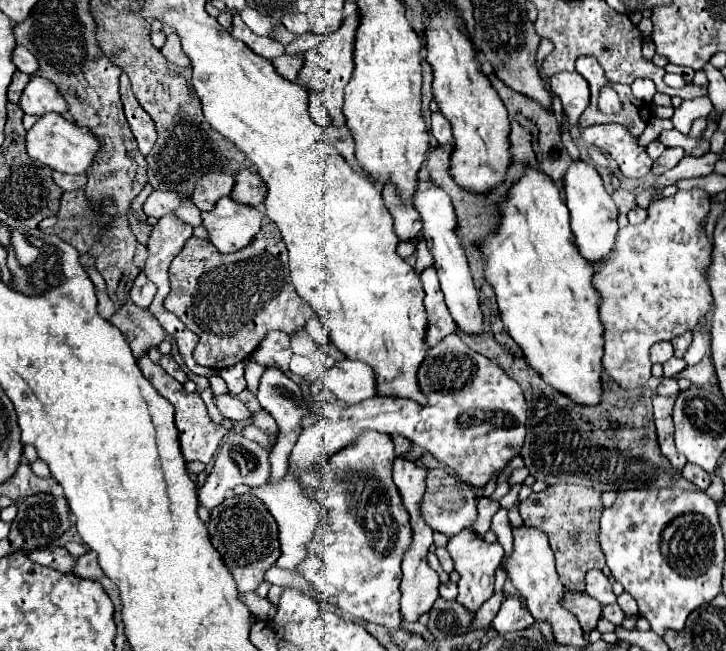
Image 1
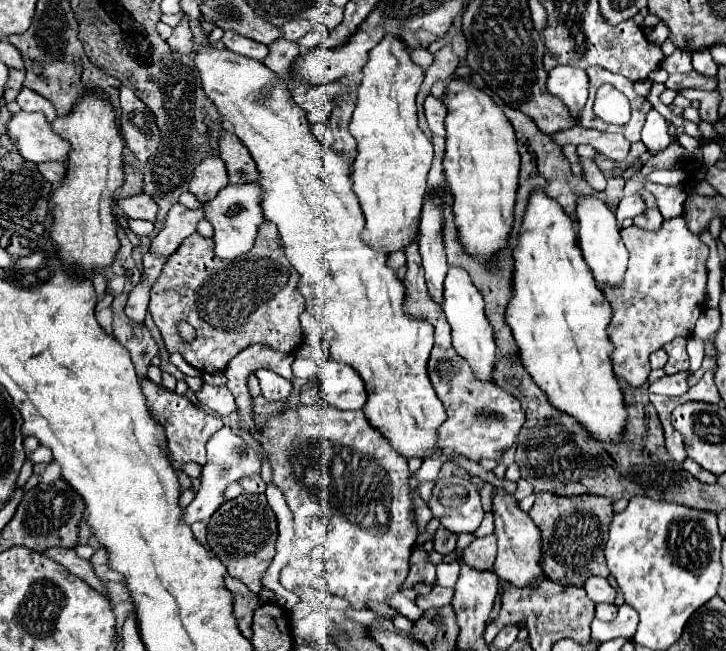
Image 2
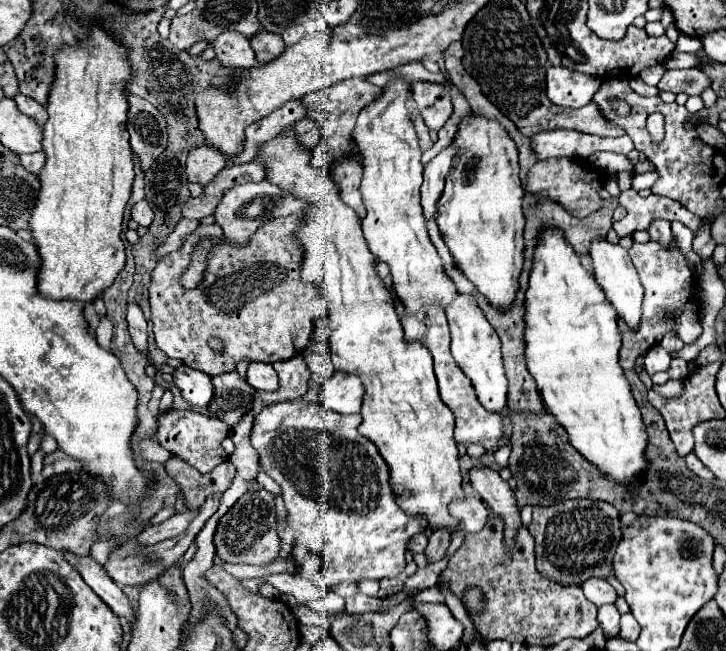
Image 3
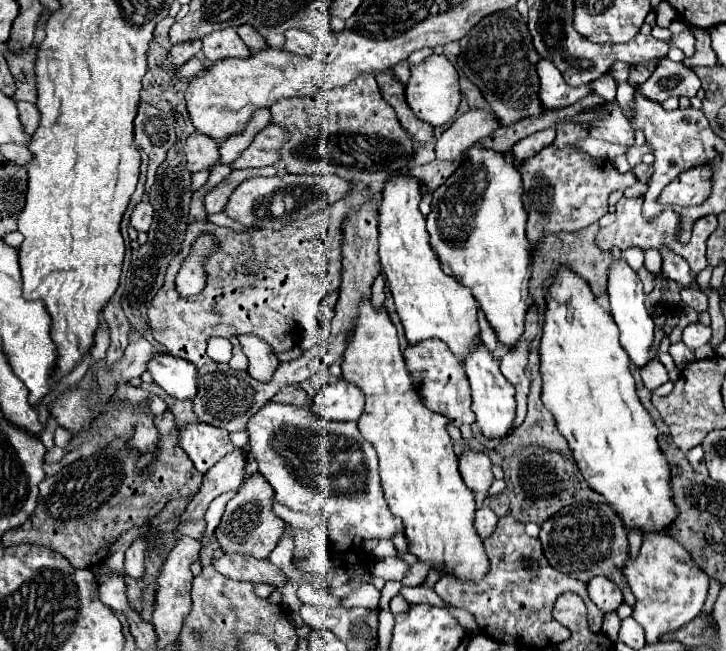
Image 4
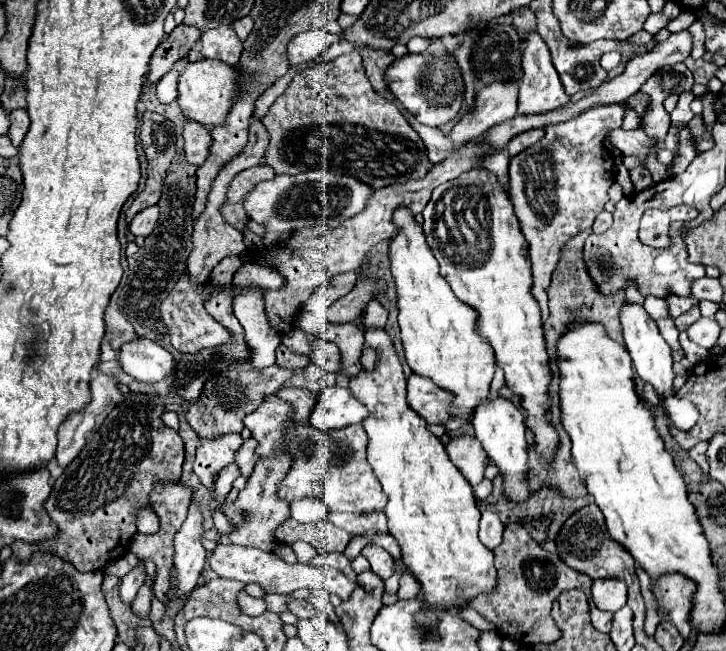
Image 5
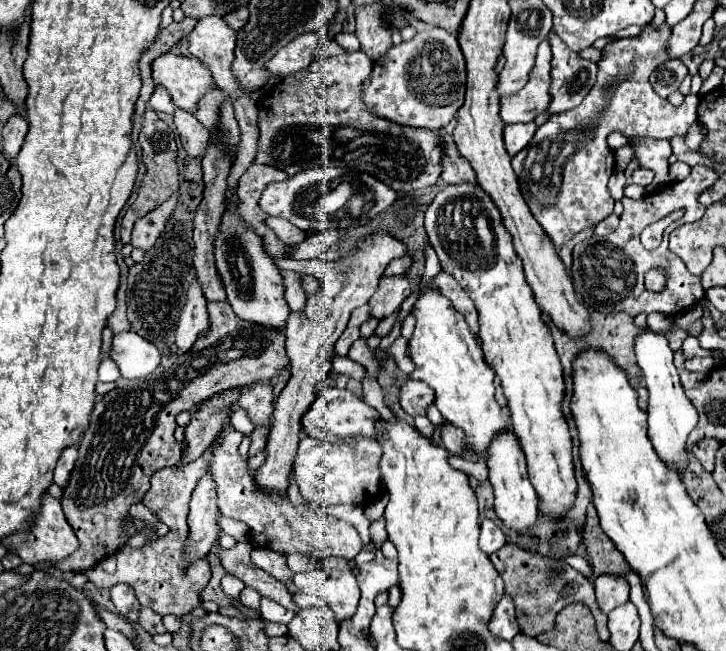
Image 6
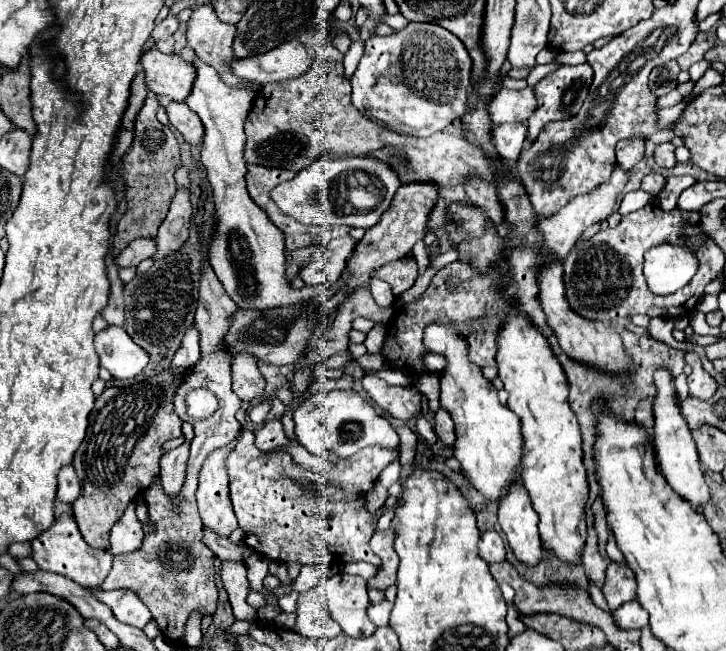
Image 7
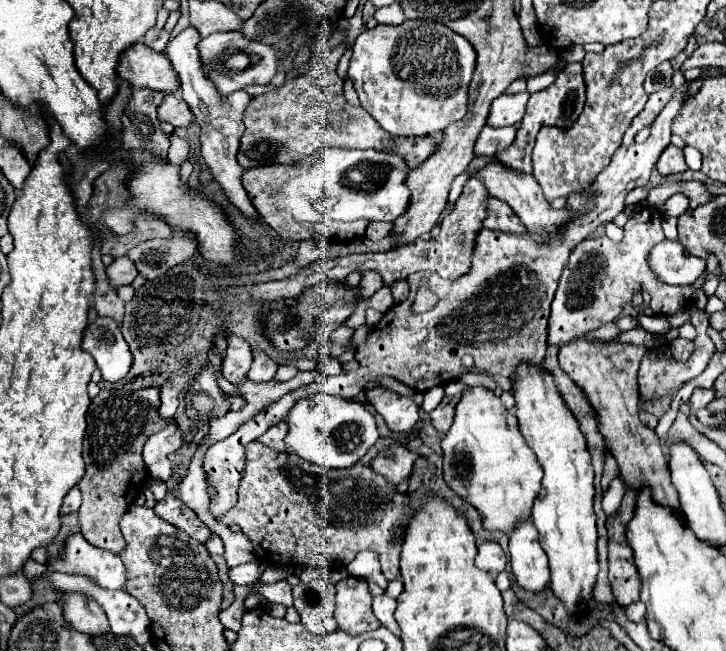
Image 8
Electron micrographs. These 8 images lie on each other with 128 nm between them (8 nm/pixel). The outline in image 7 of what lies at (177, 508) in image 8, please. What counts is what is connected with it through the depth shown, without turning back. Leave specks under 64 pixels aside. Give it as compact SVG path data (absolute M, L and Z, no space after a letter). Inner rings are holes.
M190 442L170 450L160 460L160 468L162 468L160 482L168 494L176 494L184 484L184 474L186 474L186 466L188 466L188 452L190 452ZM204 532L204 544L222 562L244 562L246 560L246 546L244 544L232 544L228 538L218 538L212 532Z

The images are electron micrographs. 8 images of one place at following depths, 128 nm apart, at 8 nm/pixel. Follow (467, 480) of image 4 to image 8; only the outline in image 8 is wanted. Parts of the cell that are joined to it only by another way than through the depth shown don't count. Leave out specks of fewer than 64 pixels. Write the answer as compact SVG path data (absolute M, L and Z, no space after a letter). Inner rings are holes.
M444 398L444 400L438 404L438 408L434 408L434 410L430 412L432 426L434 426L438 432L442 432L442 434L446 434L448 428L452 426L454 404L456 404L456 398Z

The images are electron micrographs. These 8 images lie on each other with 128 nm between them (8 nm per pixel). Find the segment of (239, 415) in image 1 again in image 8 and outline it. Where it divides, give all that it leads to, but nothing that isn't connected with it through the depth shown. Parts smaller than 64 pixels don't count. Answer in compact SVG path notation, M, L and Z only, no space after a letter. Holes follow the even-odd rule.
M98 316L84 332L84 350L96 360L102 378L108 382L122 380L132 368L132 352L120 332L118 322Z

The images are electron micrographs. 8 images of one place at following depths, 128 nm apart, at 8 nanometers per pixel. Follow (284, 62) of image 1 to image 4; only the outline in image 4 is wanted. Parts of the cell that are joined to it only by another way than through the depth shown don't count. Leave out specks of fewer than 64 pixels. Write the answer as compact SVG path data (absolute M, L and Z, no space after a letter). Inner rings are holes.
M244 24L238 28L238 34L240 38L246 42L246 46L252 50L252 52L260 52L260 50L268 50L268 44L266 40L250 26L250 24Z

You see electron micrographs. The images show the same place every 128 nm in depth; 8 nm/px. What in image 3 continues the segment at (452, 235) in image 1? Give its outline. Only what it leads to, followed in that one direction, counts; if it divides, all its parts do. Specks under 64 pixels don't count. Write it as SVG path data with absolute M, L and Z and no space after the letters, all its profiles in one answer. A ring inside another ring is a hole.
M458 292L454 300L446 308L448 324L452 332L452 356L456 364L462 368L462 372L472 380L472 386L476 390L478 400L488 408L490 412L502 412L506 406L506 386L508 380L504 376L502 368L502 354L500 354L500 340L496 330L486 320L484 312L476 304L472 294Z

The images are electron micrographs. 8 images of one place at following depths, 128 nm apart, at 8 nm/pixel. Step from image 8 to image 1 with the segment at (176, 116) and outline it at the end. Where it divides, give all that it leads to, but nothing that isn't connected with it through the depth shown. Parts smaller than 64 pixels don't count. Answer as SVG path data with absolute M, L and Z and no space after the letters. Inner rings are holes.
M210 172L204 174L192 192L192 202L196 204L198 210L210 212L216 206L216 200L230 196L234 188L234 176L224 174L224 172Z

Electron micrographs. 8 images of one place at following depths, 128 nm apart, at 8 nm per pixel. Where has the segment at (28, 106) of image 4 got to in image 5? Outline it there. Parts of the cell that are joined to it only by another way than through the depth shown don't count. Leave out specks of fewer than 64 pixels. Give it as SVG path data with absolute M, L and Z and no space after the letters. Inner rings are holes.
M18 108L18 110L10 112L10 122L12 122L12 126L10 126L8 136L10 136L10 140L12 140L14 146L20 146L22 140L24 140L24 136L26 136L26 132L28 132L28 128L30 128L28 110Z

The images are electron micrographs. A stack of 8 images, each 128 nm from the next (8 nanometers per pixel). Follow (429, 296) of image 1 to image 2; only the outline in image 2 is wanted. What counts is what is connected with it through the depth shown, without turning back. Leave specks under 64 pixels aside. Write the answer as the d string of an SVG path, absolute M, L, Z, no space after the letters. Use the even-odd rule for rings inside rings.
M426 200L420 218L420 254L426 270L426 286L428 294L436 304L442 306L442 286L444 276L448 272L448 264L444 258L444 246L440 238L442 230L442 210L438 200Z

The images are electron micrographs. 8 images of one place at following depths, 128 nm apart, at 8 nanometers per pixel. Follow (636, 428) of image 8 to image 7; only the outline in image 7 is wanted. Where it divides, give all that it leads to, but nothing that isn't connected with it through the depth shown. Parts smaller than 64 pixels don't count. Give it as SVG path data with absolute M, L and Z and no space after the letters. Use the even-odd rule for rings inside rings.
M550 260L542 262L538 266L538 302L546 314L546 322L550 330L556 334L560 348L574 360L588 362L594 366L600 366L608 372L626 372L632 368L628 354L624 352L620 336L608 326L608 322L598 322L598 320L584 320L578 312L572 312L568 300L566 300L566 290L564 290L564 264L562 260Z

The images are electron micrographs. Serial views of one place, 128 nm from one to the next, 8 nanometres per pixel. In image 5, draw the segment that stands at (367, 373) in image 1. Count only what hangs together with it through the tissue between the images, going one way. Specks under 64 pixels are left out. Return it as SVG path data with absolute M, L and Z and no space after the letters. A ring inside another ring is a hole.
M328 386L318 396L318 404L310 414L310 424L318 430L336 430L350 424L360 424L368 416L364 404L360 404L348 388Z

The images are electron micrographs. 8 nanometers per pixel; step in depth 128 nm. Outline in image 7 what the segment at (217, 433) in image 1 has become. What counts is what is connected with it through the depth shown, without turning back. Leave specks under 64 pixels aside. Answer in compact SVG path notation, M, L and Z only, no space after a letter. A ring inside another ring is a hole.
M244 430L240 434L236 446L226 456L226 468L230 478L230 500L238 518L238 526L246 534L246 546L256 550L258 554L264 554L266 558L278 562L300 564L312 564L314 558L322 554L330 554L332 558L340 558L342 562L364 560L376 566L380 564L380 558L368 546L374 534L374 526L370 522L370 514L364 510L364 496L336 492L320 474L314 474L310 470L302 470L300 474L300 468L292 462L292 456L288 452L270 456L264 454L254 446L254 434L250 430Z

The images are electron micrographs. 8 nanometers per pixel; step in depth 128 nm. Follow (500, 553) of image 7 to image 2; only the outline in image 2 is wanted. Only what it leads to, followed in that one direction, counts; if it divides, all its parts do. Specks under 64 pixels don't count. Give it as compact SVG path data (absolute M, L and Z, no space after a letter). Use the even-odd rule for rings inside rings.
M446 476L434 482L432 498L428 502L440 526L454 532L476 532L484 518L480 494L468 478Z

